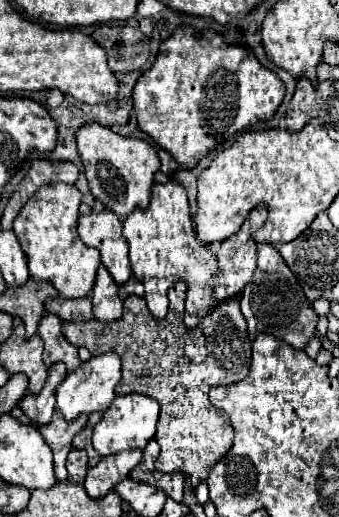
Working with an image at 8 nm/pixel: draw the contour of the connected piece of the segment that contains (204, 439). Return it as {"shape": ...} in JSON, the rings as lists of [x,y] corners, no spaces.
{"shape":[[[135,294],[125,298],[123,316],[117,322],[99,322],[95,318],[89,322],[63,322],[63,334],[73,346],[85,346],[93,356],[107,350],[121,356],[123,378],[117,386],[117,394],[139,392],[161,404],[155,434],[161,454],[155,460],[155,468],[159,472],[185,472],[193,486],[207,478],[209,468],[233,442],[233,428],[227,414],[211,406],[207,392],[211,386],[239,382],[249,374],[251,340],[239,298],[241,294],[223,300],[195,330],[165,326],[167,322],[163,320],[147,318],[147,302]]]}

